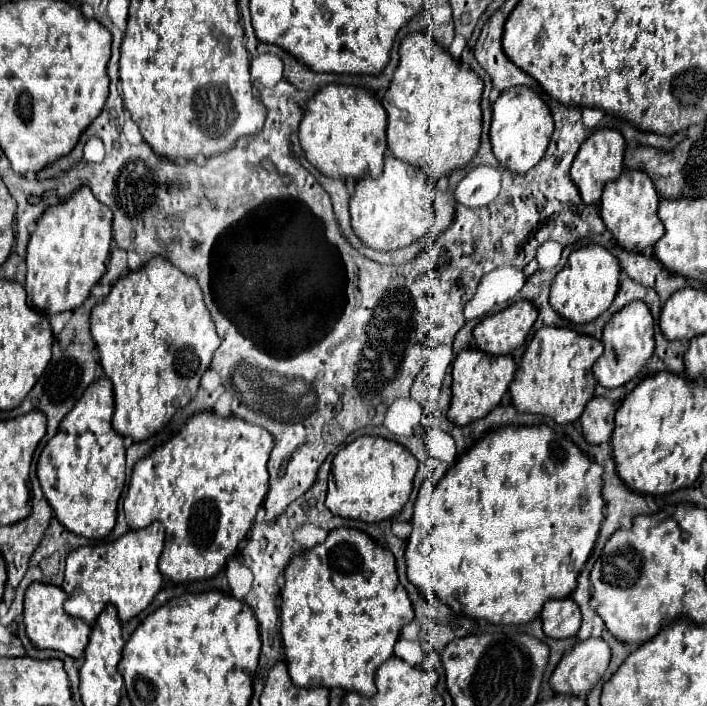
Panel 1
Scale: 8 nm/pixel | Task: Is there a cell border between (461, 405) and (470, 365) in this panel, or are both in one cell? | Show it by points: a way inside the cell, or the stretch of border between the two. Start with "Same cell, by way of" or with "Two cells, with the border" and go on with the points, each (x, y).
Same cell, by way of (465, 385)

